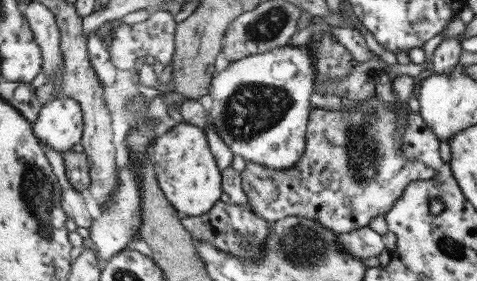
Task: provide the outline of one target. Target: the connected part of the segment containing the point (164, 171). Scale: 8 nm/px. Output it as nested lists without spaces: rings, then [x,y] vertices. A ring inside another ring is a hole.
[[[183,122],[162,132],[153,145],[150,157],[161,189],[182,215],[201,216],[209,212],[225,192],[221,166],[210,148],[208,134],[196,125]]]

